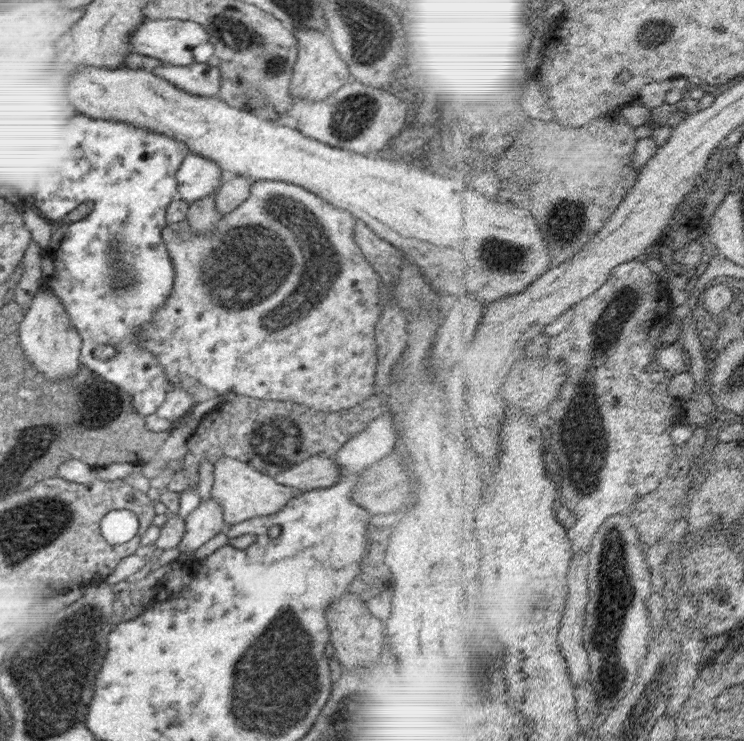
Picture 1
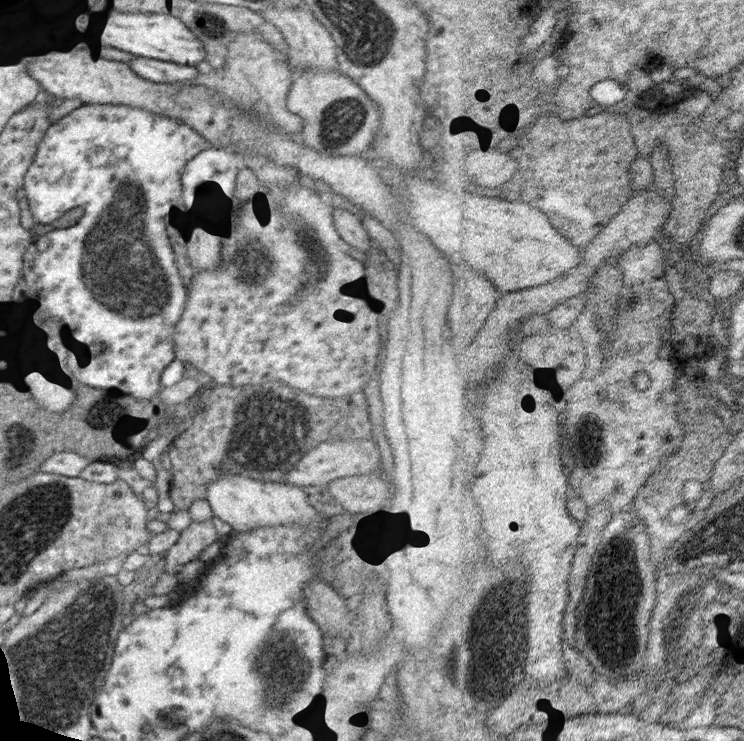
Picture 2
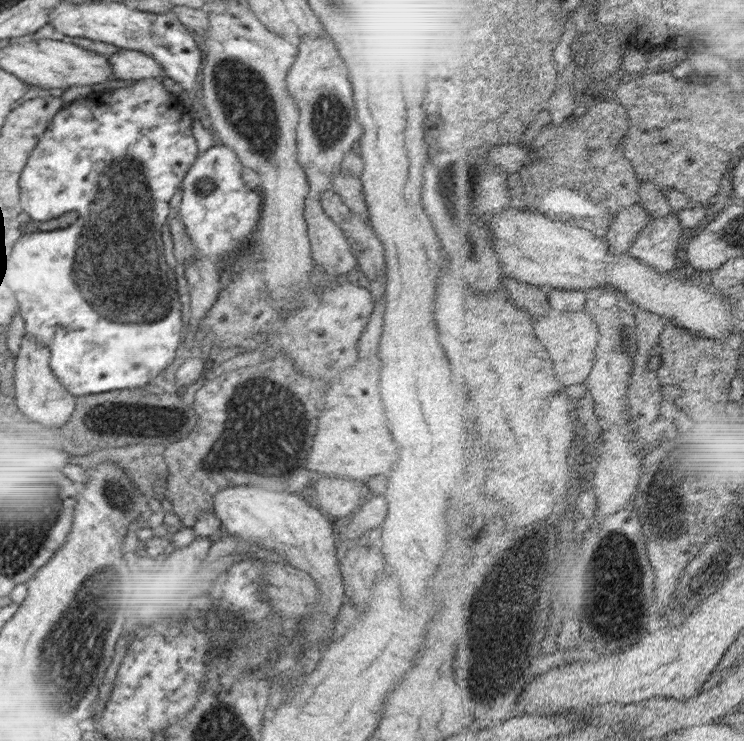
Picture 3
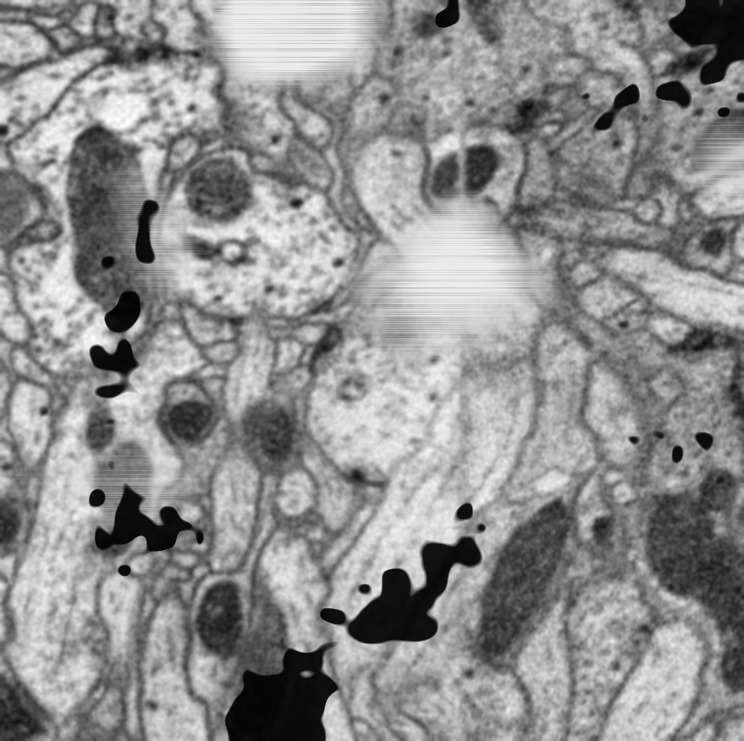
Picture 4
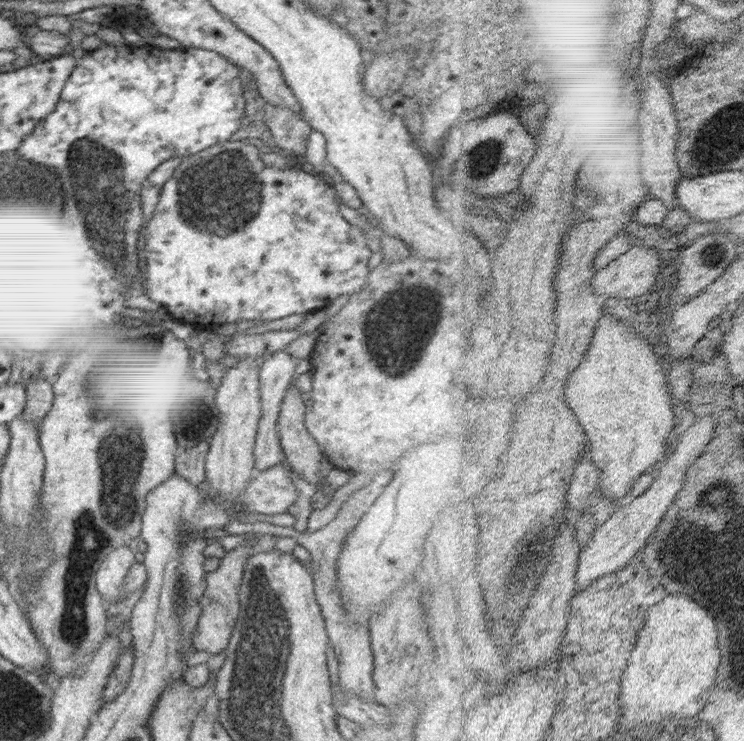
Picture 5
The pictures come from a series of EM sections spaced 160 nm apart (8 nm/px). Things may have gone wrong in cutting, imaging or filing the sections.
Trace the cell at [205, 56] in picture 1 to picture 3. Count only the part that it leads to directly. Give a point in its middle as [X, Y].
[164, 37]

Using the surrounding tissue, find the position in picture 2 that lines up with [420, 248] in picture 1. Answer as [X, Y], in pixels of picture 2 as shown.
[420, 248]

